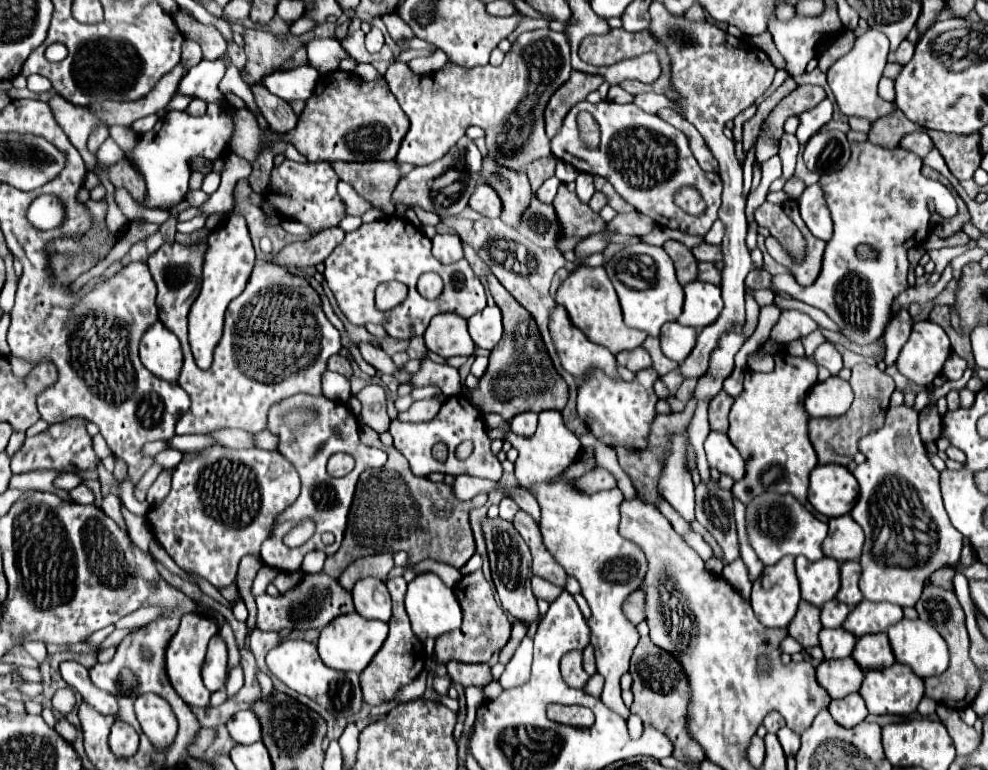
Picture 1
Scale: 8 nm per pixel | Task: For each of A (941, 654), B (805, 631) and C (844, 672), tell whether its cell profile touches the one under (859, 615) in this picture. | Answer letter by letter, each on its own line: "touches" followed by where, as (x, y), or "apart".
A: touches (894, 624)
B: apart
C: apart

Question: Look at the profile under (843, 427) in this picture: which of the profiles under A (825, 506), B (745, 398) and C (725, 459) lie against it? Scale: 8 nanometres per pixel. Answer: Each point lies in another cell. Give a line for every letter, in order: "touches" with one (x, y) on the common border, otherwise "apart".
A: touches (833, 462)
B: touches (811, 442)
C: apart

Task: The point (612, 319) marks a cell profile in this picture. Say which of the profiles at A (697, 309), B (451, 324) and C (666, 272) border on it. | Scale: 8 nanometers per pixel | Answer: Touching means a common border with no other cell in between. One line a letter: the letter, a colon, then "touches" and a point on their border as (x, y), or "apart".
A: apart
B: apart
C: touches (620, 304)

